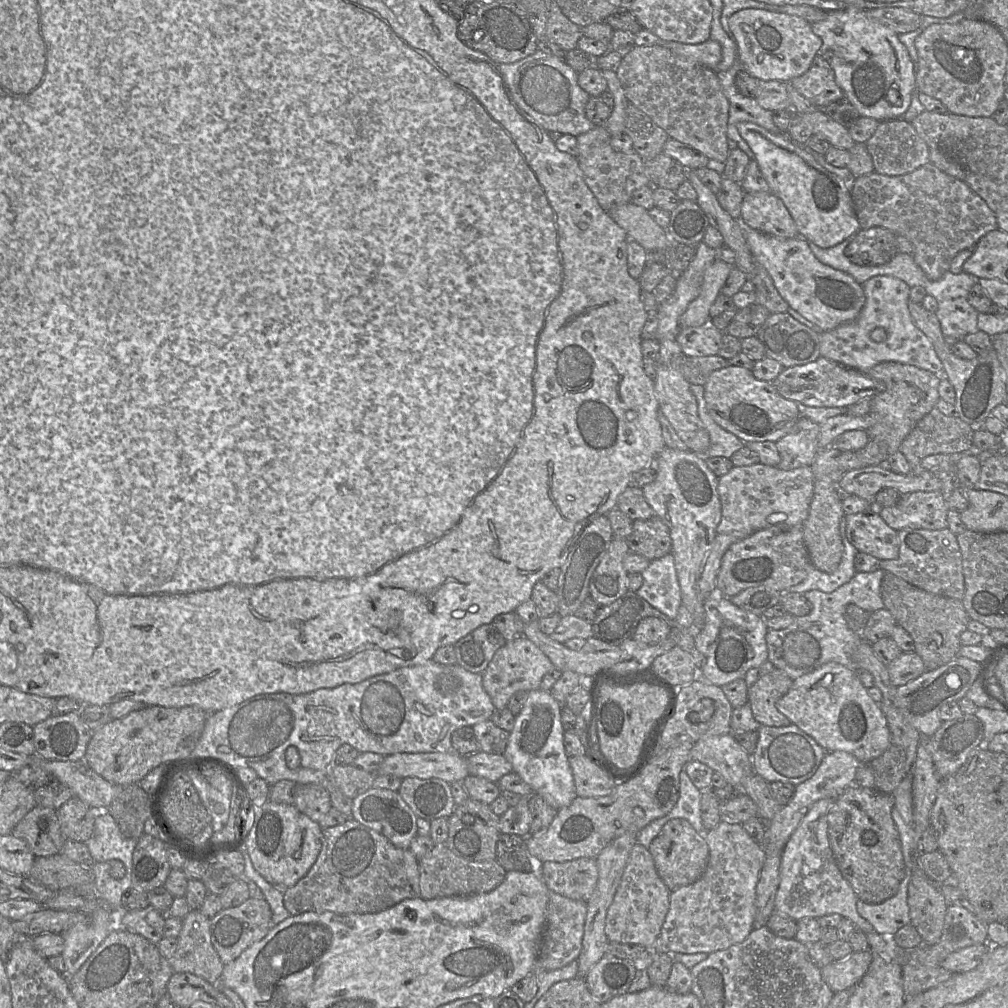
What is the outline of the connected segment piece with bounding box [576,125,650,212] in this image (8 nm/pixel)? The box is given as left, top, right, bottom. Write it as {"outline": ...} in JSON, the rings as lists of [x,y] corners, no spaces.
{"outline":[[[595,125],[588,132],[576,137],[576,158],[583,172],[584,180],[606,212],[629,203],[635,190],[650,184],[645,171],[645,161],[641,156],[637,152],[614,150],[610,144],[610,138],[611,135],[605,125]]]}

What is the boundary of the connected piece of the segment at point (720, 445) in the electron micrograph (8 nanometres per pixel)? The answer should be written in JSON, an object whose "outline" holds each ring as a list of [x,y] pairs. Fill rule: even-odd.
{"outline":[[[691,385],[690,390],[698,404],[698,415],[710,436],[710,446],[703,458],[721,456],[730,459],[732,455],[746,446],[745,443],[734,434],[719,426],[709,415],[704,398],[704,386]]]}

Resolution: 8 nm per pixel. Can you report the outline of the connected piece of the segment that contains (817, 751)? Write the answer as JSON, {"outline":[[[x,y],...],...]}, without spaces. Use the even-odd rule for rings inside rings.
{"outline":[[[795,724],[773,727],[761,725],[758,742],[751,755],[752,767],[766,782],[790,783],[794,786],[811,778],[826,755],[826,751]]]}

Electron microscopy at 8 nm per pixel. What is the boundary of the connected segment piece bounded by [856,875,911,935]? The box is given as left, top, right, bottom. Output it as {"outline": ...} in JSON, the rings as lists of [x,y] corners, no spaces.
{"outline":[[[905,875],[895,896],[882,903],[868,904],[860,899],[857,900],[858,913],[873,926],[878,934],[893,935],[901,927],[910,923],[907,903],[910,879],[911,876]]]}

